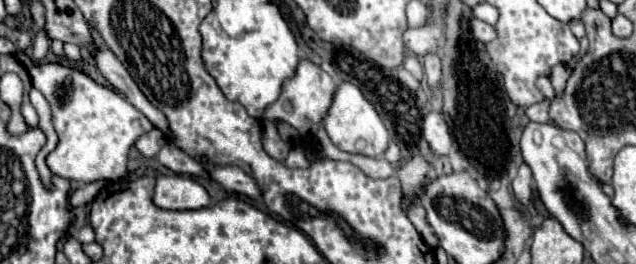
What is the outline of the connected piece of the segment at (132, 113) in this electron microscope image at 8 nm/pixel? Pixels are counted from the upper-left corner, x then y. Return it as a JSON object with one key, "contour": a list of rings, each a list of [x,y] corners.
{"contour":[[[41,64],[29,70],[33,86],[47,98],[53,112],[53,126],[59,142],[45,162],[55,176],[79,182],[119,180],[127,174],[127,154],[135,140],[149,132],[153,124],[119,92],[113,92],[77,68],[61,64]]]}

